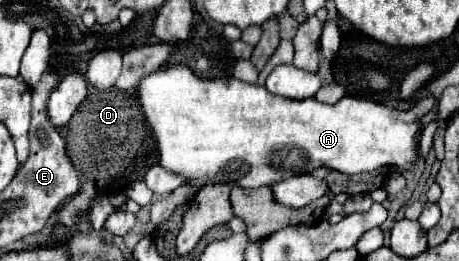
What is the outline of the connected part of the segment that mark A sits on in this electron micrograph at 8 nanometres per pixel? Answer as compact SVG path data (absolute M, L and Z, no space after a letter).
M187 65L145 73L139 79L137 93L159 149L159 165L181 175L183 183L195 187L195 191L207 183L227 183L233 187L233 177L237 187L257 189L285 181L293 175L311 173L317 167L329 167L347 175L371 173L383 165L411 169L417 159L415 133L421 131L417 121L431 111L436 102L433 95L425 95L413 109L395 111L383 103L357 99L353 95L345 95L335 105L321 103L315 97L293 101L269 93L263 85L251 85L235 77L201 79Z

